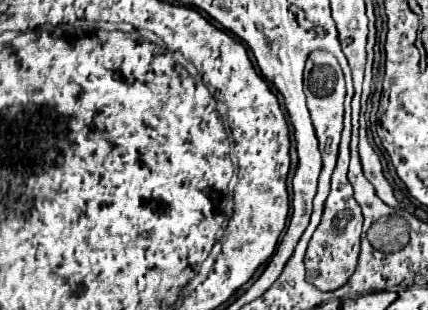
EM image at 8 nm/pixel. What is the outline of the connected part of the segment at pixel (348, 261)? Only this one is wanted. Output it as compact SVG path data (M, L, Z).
M331 188L329 198L331 200L331 212L323 216L319 230L315 230L309 250L307 250L307 272L309 272L309 282L319 288L319 290L337 290L343 286L351 274L357 268L357 258L359 258L359 244L361 244L361 226L363 226L363 216L361 208L353 198L353 188Z

